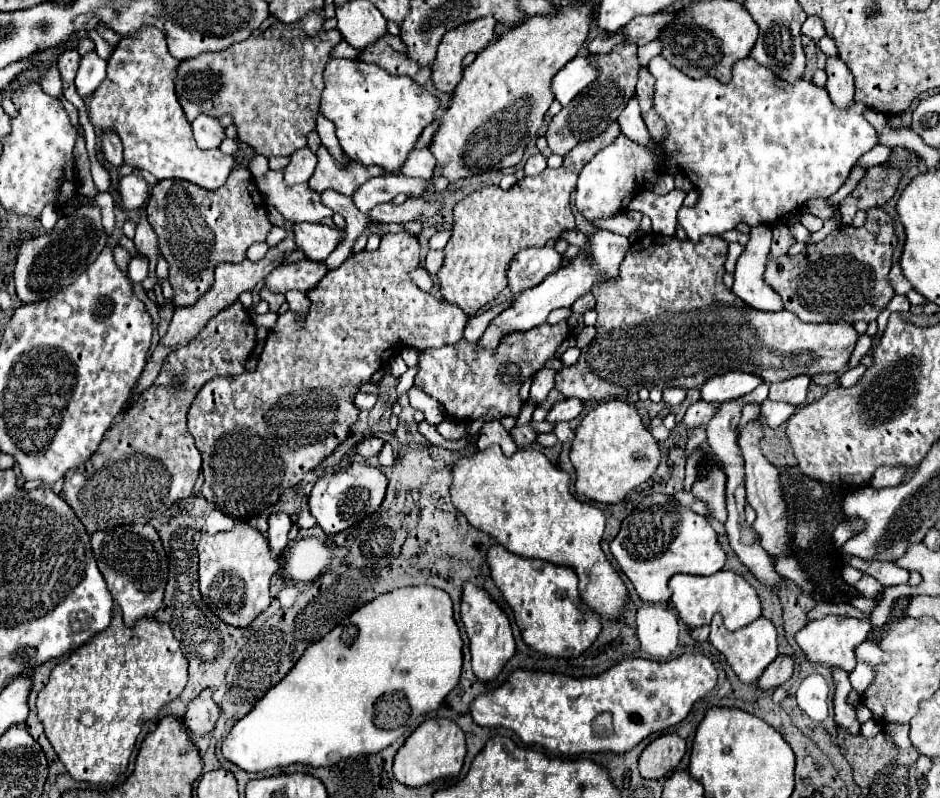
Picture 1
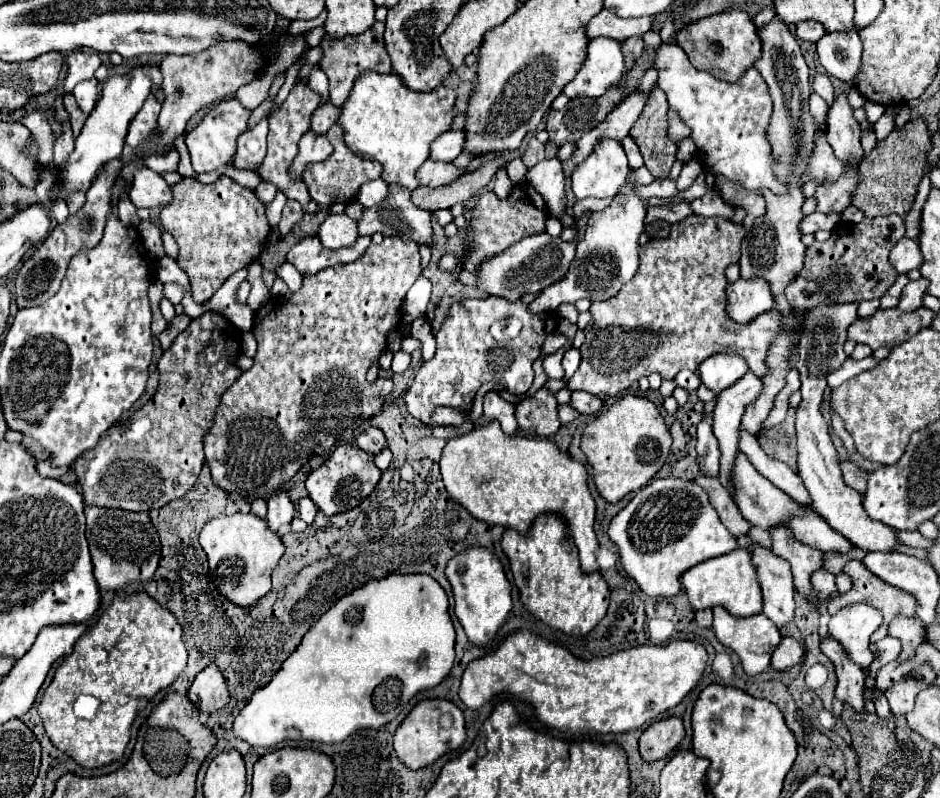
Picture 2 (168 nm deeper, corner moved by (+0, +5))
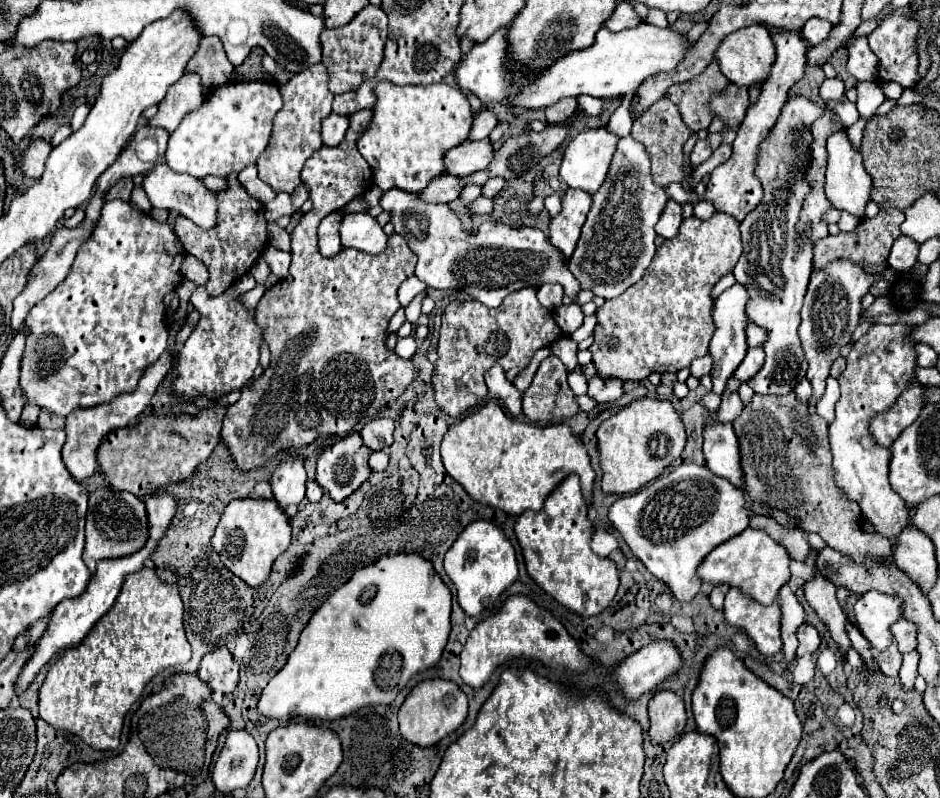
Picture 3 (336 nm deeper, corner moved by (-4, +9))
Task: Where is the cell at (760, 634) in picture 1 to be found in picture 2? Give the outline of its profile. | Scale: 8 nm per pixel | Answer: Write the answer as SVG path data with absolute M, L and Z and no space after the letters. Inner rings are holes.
M715 607L713 609L713 631L715 631L715 635L717 635L721 645L733 649L739 655L743 671L747 675L761 673L769 665L769 659L771 659L771 653L773 653L773 645L781 641L779 629L763 613L737 619L737 617L731 617L723 607Z

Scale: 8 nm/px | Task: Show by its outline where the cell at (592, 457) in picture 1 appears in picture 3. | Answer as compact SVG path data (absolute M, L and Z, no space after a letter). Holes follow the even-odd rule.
M633 401L631 405L603 421L597 431L603 491L613 495L629 495L639 491L645 483L657 479L681 455L685 441L685 425L669 401Z

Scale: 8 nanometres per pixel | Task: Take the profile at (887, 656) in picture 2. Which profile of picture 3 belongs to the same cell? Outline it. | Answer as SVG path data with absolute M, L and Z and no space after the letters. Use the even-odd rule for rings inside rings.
M901 619L893 625L893 637L897 641L897 649L905 655L917 647L917 627L909 619Z

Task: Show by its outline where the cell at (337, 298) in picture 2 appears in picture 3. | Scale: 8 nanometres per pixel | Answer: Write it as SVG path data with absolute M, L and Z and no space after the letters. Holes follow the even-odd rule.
M361 109L361 111L353 113L349 119L351 119L351 127L349 127L347 135L343 137L343 143L339 143L337 147L327 147L327 145L323 145L319 151L315 151L315 155L311 155L311 157L307 159L307 163L305 163L305 167L303 167L303 171L301 171L301 179L303 179L303 181L307 183L307 187L309 187L309 195L311 195L311 201L313 201L313 209L311 209L309 213L303 213L301 221L297 223L297 227L295 227L293 233L291 233L291 257L293 257L293 259L291 259L291 271L289 271L289 273L291 273L293 281L291 281L291 283L277 283L277 285L273 285L271 289L265 291L265 295L261 297L261 301L259 301L259 305L257 305L257 321L259 321L259 325L265 329L263 333L265 333L265 341L267 341L267 345L269 345L269 349L271 349L271 365L263 371L263 375L261 375L257 381L245 385L245 387L241 389L241 399L239 399L237 403L233 403L233 405L227 407L227 413L225 413L225 419L223 419L223 429L221 429L223 441L227 443L227 447L229 447L231 455L233 455L233 459L235 459L237 467L243 469L243 471L261 467L261 465L263 465L267 459L271 459L273 455L279 455L279 453L285 453L285 451L297 453L297 451L301 451L305 445L313 443L319 435L339 435L339 437L349 435L359 423L373 419L381 407L385 407L389 401L397 399L397 397L407 389L407 385L417 377L417 365L411 363L411 361L405 361L405 359L401 359L399 355L395 355L393 351L389 351L389 349L387 349L387 343L385 343L385 339L387 339L387 337L385 337L387 325L389 325L391 317L397 313L397 309L401 307L399 301L397 301L397 289L399 289L399 285L401 285L407 277L413 275L413 269L415 269L415 263L417 263L417 255L407 247L407 243L401 239L401 235L393 233L393 235L389 237L387 249L385 249L381 255L369 255L369 253L365 253L365 251L347 249L347 247L341 249L339 255L335 255L335 257L331 257L331 259L319 255L319 247L317 247L317 227L319 227L321 219L323 219L325 215L329 215L331 211L341 209L343 205L347 205L347 203L353 201L355 197L361 197L361 195L367 191L365 171L371 171L371 167L369 167L369 163L359 155L359 151L357 151L357 147L355 147L355 139L359 139L359 131L363 131L363 127L367 127L367 119L371 119L371 109Z

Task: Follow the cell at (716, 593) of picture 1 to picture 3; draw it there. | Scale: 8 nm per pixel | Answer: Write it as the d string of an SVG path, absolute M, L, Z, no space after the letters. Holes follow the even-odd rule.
M747 527L743 533L735 535L735 539L715 547L705 557L699 567L699 577L713 587L719 583L729 583L731 587L739 587L743 593L757 599L761 605L771 605L777 601L781 587L791 579L789 563L791 555L781 543L775 543L775 539L771 539L765 531Z

